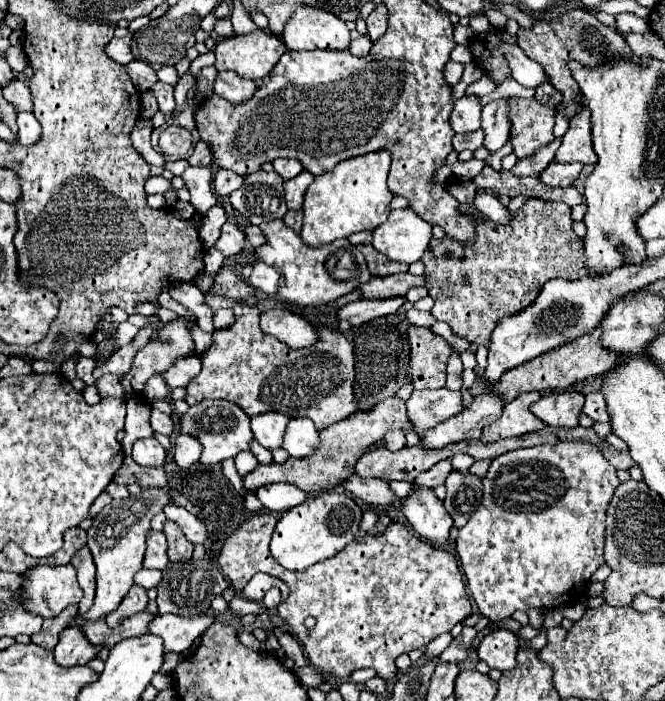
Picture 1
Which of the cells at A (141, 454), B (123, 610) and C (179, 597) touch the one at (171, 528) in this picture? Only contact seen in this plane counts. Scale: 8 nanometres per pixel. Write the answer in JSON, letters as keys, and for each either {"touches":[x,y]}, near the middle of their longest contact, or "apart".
{"A":"apart","B":"apart","C":{"touches":[181,561]}}

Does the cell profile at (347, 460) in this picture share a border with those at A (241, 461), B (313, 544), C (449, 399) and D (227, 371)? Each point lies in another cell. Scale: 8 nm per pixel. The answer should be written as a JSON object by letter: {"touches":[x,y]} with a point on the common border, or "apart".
{"A":{"touches":[252,471]},"B":{"touches":[329,490]},"C":{"touches":[409,417]},"D":{"touches":[338,420]}}

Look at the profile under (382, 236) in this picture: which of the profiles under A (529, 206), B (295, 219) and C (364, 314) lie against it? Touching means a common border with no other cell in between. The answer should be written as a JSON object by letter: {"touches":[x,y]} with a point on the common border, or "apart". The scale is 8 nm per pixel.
{"A":{"touches":[426,248]},"B":"apart","C":"apart"}

